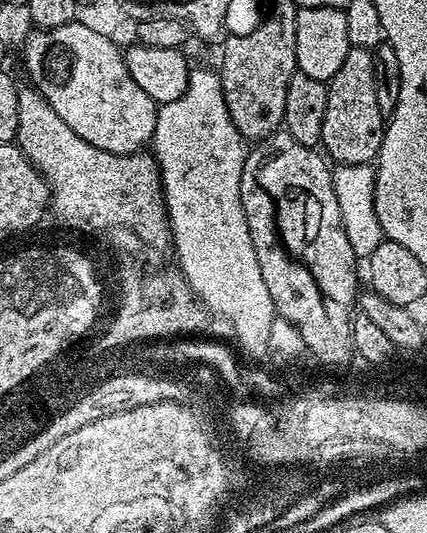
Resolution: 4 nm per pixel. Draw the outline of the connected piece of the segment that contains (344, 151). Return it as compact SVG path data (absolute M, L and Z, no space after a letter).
M354 46L349 49L346 60L342 60L342 68L338 68L338 72L334 72L334 76L326 84L326 116L322 116L320 146L333 163L342 166L367 166L379 154L384 139L386 116L378 108L375 79L376 60L373 51Z

